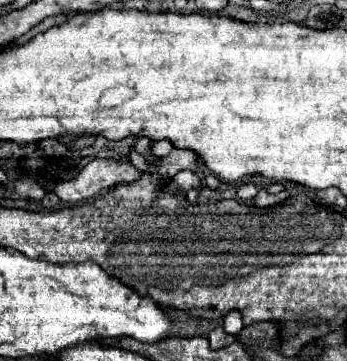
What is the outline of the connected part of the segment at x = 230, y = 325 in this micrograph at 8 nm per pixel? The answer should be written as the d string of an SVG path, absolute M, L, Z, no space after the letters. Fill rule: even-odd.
M229 311L229 313L225 315L225 321L223 321L223 329L225 329L227 333L233 333L233 335L237 335L237 333L243 329L243 321L241 321L241 315L239 315L237 311Z

